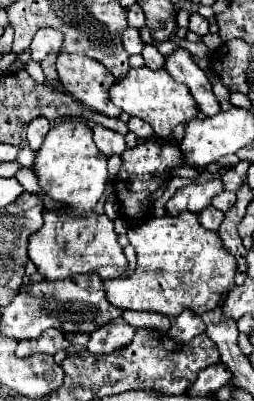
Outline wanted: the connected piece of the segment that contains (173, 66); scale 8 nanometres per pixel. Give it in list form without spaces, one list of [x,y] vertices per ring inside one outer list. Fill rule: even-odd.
[[[177,49],[175,53],[171,53],[166,57],[164,67],[175,81],[181,81],[189,87],[197,103],[197,109],[203,115],[215,115],[221,111],[221,105],[211,91],[211,83],[207,75],[193,62],[187,49]]]

